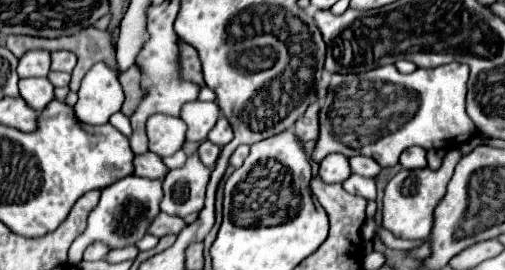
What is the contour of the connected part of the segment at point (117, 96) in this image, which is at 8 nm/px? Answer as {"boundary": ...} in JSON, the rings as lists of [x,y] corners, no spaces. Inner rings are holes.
{"boundary":[[[98,62],[84,76],[78,102],[74,106],[76,116],[84,124],[106,124],[108,118],[120,110],[124,102],[124,92],[118,82],[118,74],[106,64]]]}

